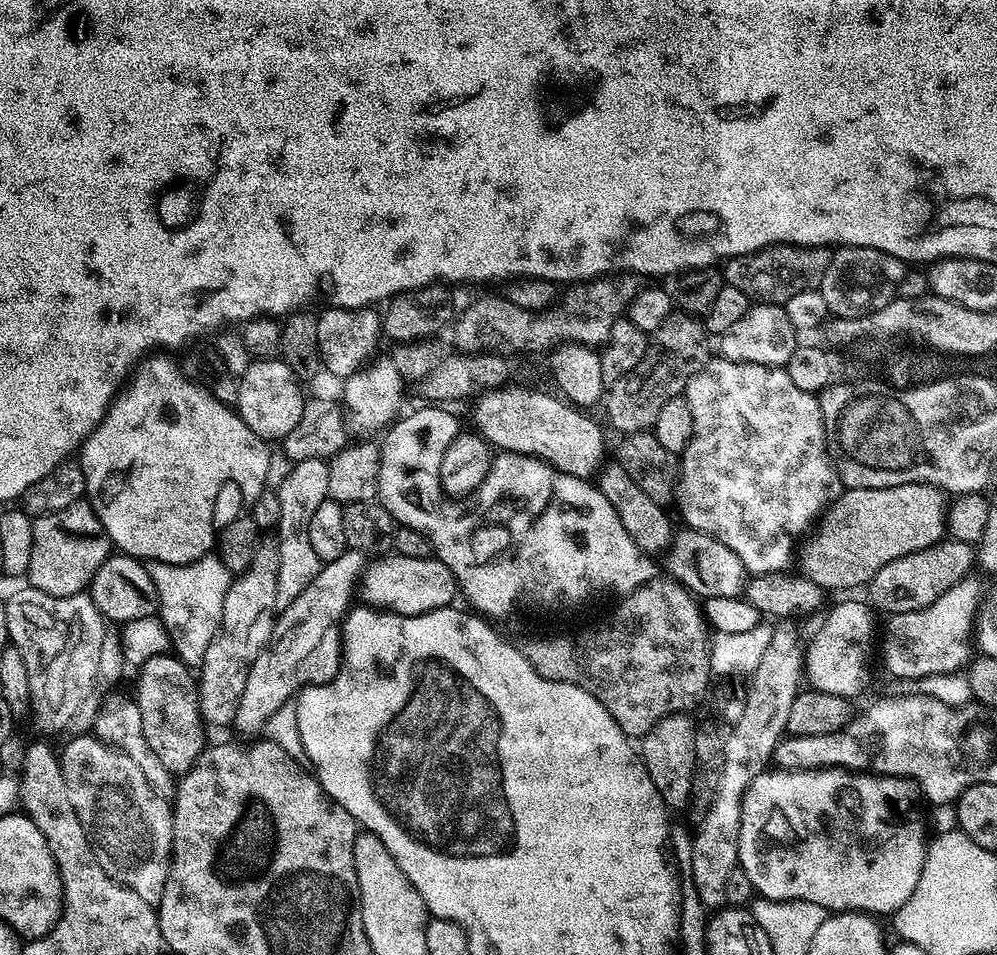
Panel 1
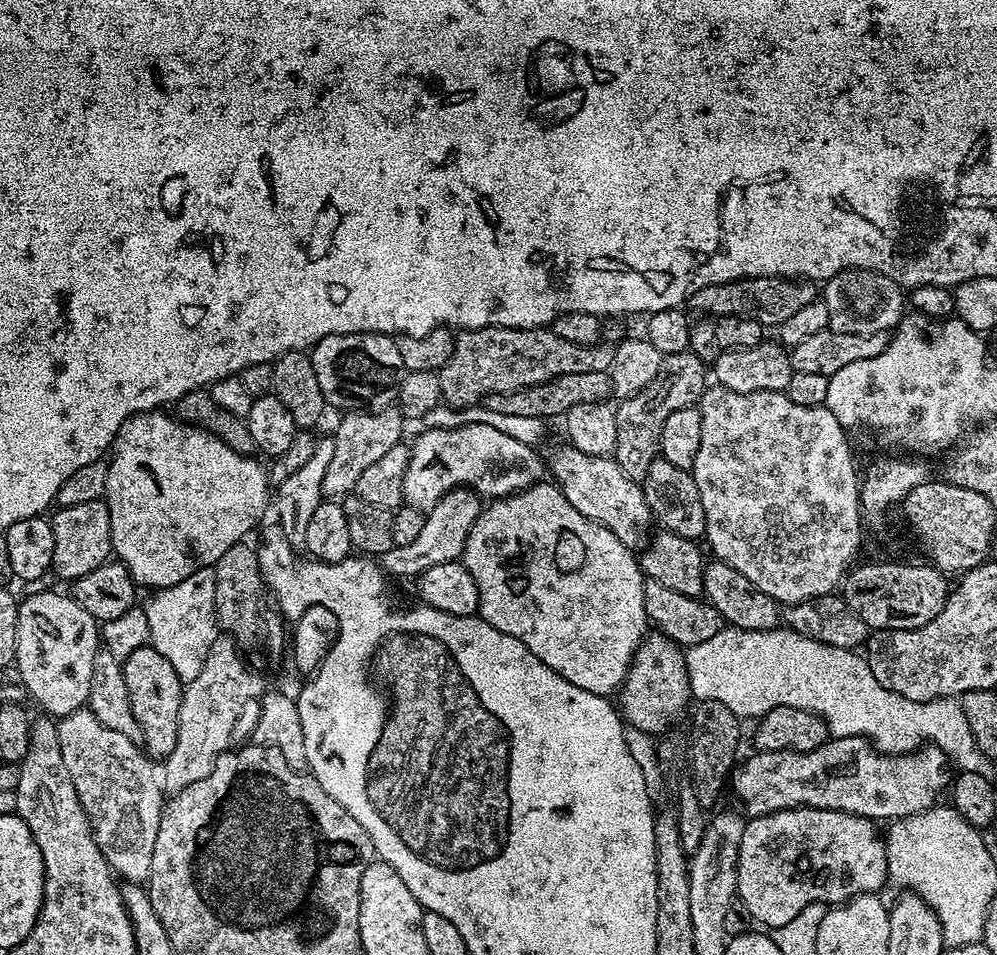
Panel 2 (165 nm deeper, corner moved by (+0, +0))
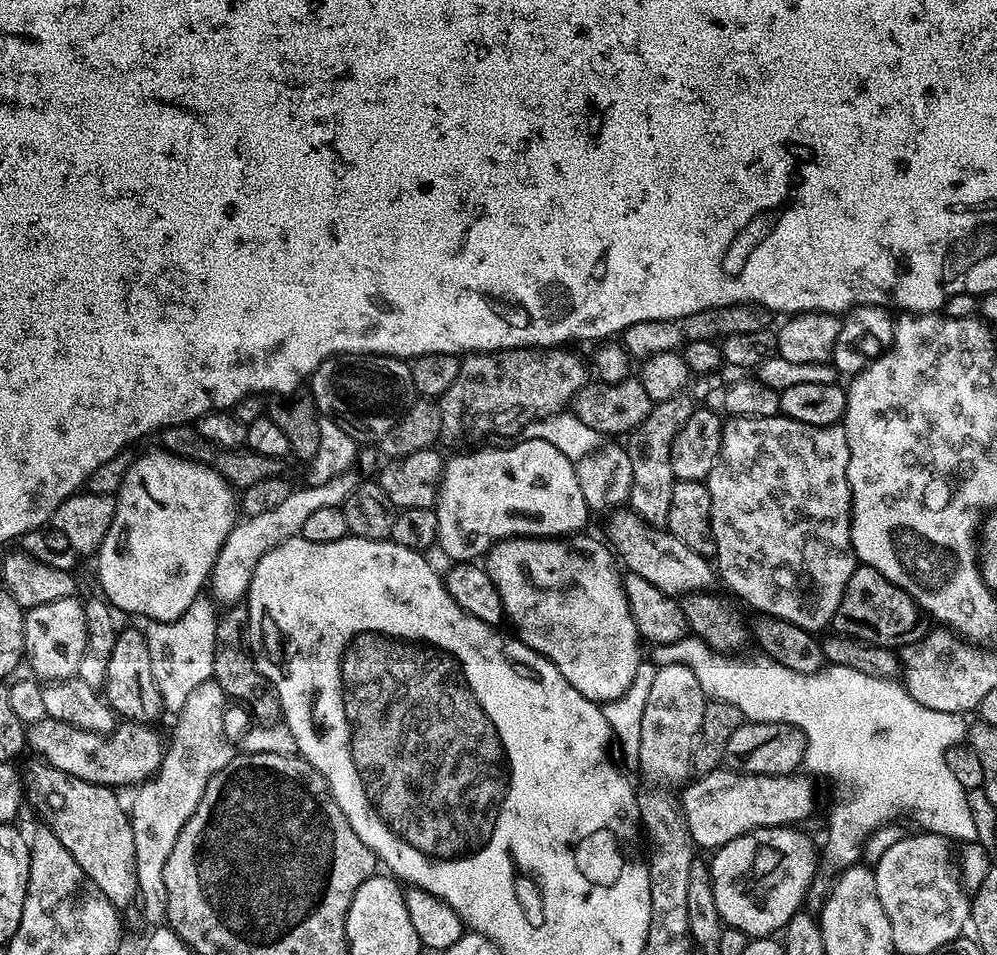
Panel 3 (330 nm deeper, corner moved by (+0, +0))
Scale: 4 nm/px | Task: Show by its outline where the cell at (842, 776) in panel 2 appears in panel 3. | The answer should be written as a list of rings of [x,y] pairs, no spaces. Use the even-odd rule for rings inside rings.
[[[717,770],[703,773],[699,778],[696,778],[700,780],[693,779],[682,792],[684,817],[692,835],[693,845],[697,849],[715,850],[721,848],[726,842],[747,832],[752,832],[756,828],[783,828],[799,825],[799,820],[806,819],[812,812],[811,782],[813,783],[807,775],[804,775],[805,777],[800,775],[759,776],[749,772]]]

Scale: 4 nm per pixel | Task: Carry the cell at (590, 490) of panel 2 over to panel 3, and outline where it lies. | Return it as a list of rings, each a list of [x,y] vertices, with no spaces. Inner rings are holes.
[[[628,506],[615,509],[608,518],[607,543],[627,571],[638,574],[638,578],[646,578],[646,582],[650,582],[667,596],[679,597],[685,592],[708,590],[713,587],[713,565],[705,557],[690,550],[686,542],[678,542],[678,538],[674,538],[672,532],[646,523]]]

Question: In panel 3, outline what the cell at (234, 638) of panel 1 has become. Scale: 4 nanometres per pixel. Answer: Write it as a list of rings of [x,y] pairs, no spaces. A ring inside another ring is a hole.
[[[214,679],[202,682],[202,686],[197,688],[186,698],[186,706],[182,706],[182,710],[175,713],[174,720],[176,725],[172,728],[172,741],[167,741],[164,757],[160,759],[160,769],[156,771],[155,776],[151,780],[139,785],[135,789],[136,797],[132,800],[132,808],[130,804],[130,819],[132,829],[134,830],[134,850],[136,851],[136,869],[138,870],[138,904],[139,907],[144,907],[144,920],[148,926],[160,926],[165,923],[168,915],[168,899],[166,898],[166,882],[164,881],[164,871],[166,870],[166,858],[170,858],[170,850],[174,850],[174,842],[178,842],[178,834],[182,834],[182,826],[186,826],[186,822],[192,816],[196,815],[198,810],[198,802],[202,802],[202,794],[206,790],[206,786],[210,782],[210,778],[214,778],[214,774],[218,774],[218,770],[225,768],[232,761],[234,749],[228,741],[228,736],[224,733],[224,707],[230,704],[230,698],[222,690],[222,686]]]

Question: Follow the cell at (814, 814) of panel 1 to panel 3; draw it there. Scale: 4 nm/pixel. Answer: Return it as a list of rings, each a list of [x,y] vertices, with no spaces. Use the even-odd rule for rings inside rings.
[[[792,826],[756,828],[726,842],[711,853],[714,906],[718,906],[720,919],[727,927],[742,930],[749,938],[768,938],[779,933],[790,922],[792,915],[801,911],[808,888],[816,876],[818,852],[812,849],[811,842],[802,833],[796,831],[800,830]]]

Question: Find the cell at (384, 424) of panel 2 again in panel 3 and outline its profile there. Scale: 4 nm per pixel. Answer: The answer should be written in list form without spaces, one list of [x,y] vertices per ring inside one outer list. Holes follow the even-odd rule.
[[[349,470],[342,476],[335,476],[325,484],[303,486],[304,488],[293,487],[279,506],[273,506],[271,510],[237,522],[230,530],[226,542],[222,542],[222,550],[218,550],[218,558],[214,562],[210,577],[210,592],[211,588],[213,592],[211,595],[221,605],[223,605],[222,603],[224,606],[239,605],[247,597],[248,587],[254,578],[254,570],[262,557],[270,550],[274,550],[274,546],[299,536],[302,526],[306,522],[306,517],[309,514],[314,514],[314,510],[318,510],[321,506],[341,507],[344,499],[357,486],[358,477],[354,473],[355,471]]]

